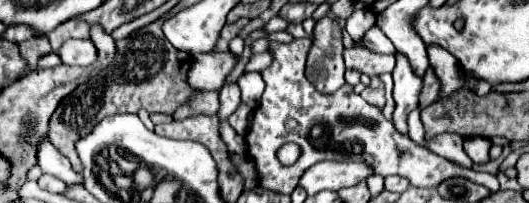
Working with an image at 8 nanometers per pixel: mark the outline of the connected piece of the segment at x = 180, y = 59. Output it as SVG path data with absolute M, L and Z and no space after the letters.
M161 16L145 28L139 28L131 36L117 40L115 60L105 70L97 72L97 76L91 76L87 84L77 86L77 90L65 96L65 100L61 100L57 110L53 112L49 124L49 142L63 156L69 158L75 172L83 172L75 150L75 142L87 136L95 128L95 124L99 124L99 120L103 120L105 116L121 112L137 114L139 108L147 110L149 114L171 114L177 106L185 104L193 94L197 94L187 84L191 56L169 44L161 30L165 18L167 16Z

